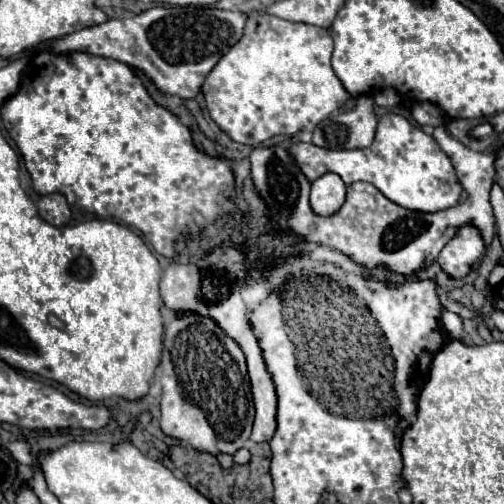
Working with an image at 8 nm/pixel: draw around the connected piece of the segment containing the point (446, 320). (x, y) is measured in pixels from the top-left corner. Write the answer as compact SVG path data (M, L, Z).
M444 311L444 313L442 313L442 325L444 325L444 329L446 329L454 339L458 339L458 337L462 335L462 331L464 331L462 317L456 315L456 313L450 313L450 311Z

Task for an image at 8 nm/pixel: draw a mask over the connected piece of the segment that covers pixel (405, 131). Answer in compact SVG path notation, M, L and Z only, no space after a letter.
M386 113L384 117L380 117L376 139L366 149L334 151L318 147L314 143L296 143L290 147L290 153L310 181L328 171L338 173L346 185L354 181L368 181L378 187L380 193L390 201L412 211L436 213L450 209L458 203L458 197L462 193L456 171L448 155L438 147L436 139L396 113Z

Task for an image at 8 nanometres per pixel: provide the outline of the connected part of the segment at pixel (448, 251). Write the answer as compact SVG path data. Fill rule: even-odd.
M464 223L458 227L456 235L450 243L440 251L440 267L450 277L464 277L468 275L470 267L484 255L486 243L476 225Z

